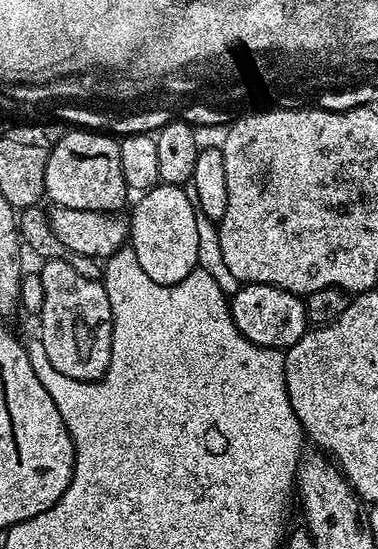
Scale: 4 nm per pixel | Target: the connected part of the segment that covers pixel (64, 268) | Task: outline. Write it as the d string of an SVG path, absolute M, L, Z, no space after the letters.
M48 259L41 265L44 266L39 266L38 272L42 279L42 292L46 294L46 299L42 299L42 311L38 314L38 321L40 321L38 336L42 347L46 347L46 359L50 359L54 371L58 371L70 379L78 379L79 381L100 380L104 372L110 367L110 351L112 350L112 308L110 307L110 299L106 295L103 284L94 279L86 279L86 275L78 275L78 271L74 271L74 267L70 267L70 263L66 259Z

